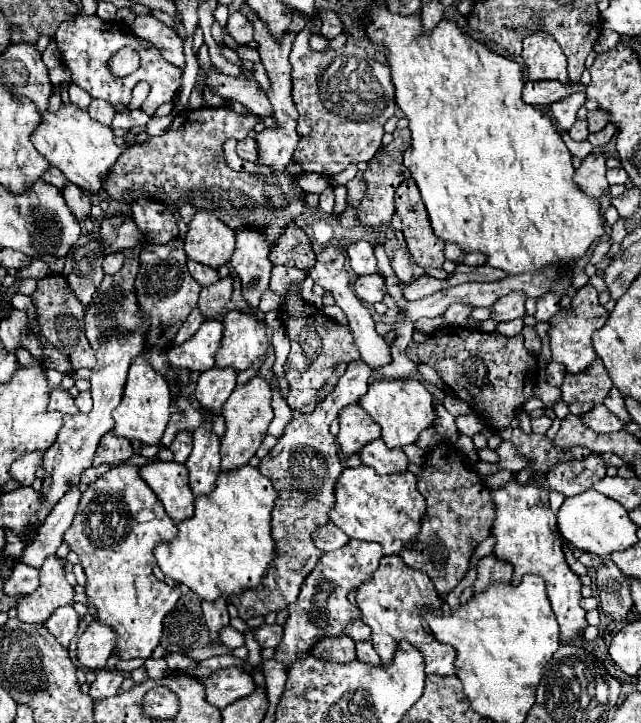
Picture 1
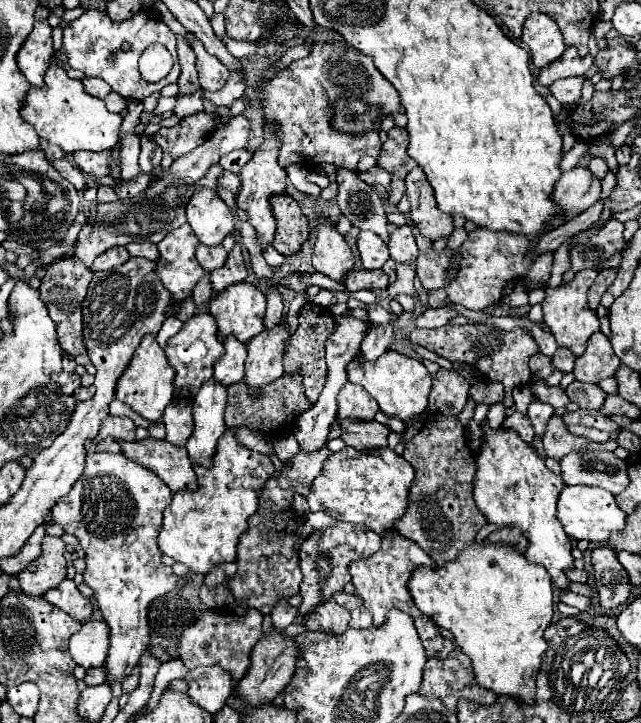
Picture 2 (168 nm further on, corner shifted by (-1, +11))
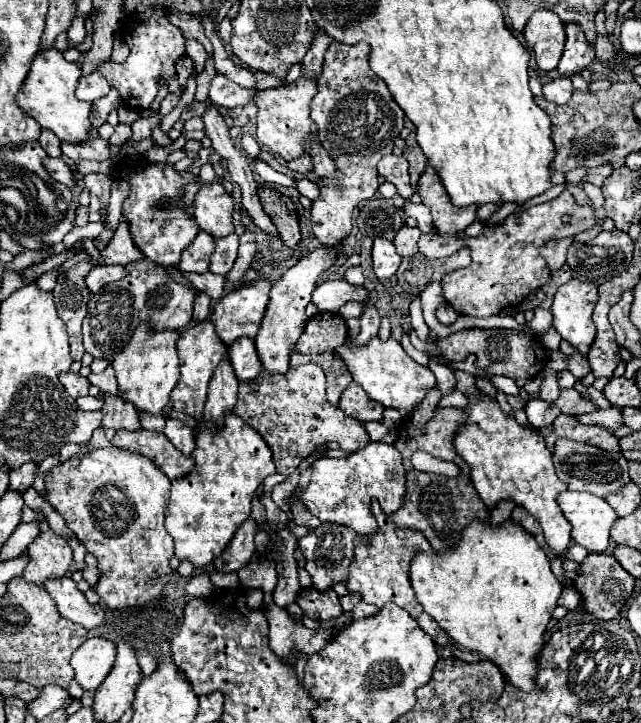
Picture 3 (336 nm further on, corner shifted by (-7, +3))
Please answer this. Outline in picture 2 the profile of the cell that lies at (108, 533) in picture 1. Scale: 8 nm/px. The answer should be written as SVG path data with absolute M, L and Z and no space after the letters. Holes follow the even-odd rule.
M94 452L86 456L86 470L72 486L68 496L58 500L50 512L52 522L58 524L64 532L76 536L80 540L80 546L86 550L84 584L94 590L98 610L110 626L110 650L106 658L106 668L110 670L110 676L116 680L128 676L132 666L138 664L142 652L150 646L150 604L158 596L164 596L170 590L174 590L178 582L178 576L172 572L172 568L162 564L162 552L156 544L156 536L162 528L162 512L170 506L170 502L170 488L154 472L132 462L124 454Z

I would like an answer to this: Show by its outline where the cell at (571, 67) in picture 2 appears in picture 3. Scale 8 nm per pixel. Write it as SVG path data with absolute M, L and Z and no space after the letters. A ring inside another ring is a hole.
M566 24L566 44L558 64L558 72L570 78L572 74L580 74L584 68L588 68L594 62L594 58L594 46L588 44L582 28L578 24Z

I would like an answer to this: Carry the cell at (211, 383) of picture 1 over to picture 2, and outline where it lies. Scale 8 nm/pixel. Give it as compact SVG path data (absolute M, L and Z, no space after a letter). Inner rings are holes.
M234 336L224 342L224 356L214 364L214 380L224 386L232 386L244 378L244 360L246 360L246 346Z

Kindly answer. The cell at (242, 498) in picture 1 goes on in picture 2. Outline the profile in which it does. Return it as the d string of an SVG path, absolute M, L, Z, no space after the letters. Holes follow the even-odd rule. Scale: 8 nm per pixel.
M226 430L222 440L218 440L212 468L194 464L194 472L198 476L198 488L194 492L178 492L172 496L172 504L164 512L164 524L158 534L158 548L176 562L186 564L194 574L206 576L210 568L226 562L236 562L238 540L248 530L248 518L258 510L258 496L266 480L274 476L274 464L268 456L252 452L246 446L238 444L234 438L234 430Z

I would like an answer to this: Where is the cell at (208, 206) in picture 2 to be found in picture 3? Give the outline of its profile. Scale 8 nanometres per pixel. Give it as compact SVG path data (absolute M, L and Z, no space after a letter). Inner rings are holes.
M202 182L194 198L194 216L200 230L208 232L214 238L230 236L234 232L232 212L234 212L234 198L224 188L224 184Z

